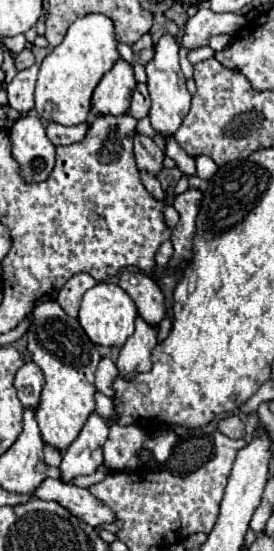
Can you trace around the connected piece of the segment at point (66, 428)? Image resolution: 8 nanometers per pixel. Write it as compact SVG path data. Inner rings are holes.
M47 301L35 307L33 321L27 329L29 337L29 353L31 359L41 367L45 375L45 385L41 391L37 423L41 429L41 437L47 445L55 447L57 451L65 451L79 435L83 423L95 409L95 369L99 363L99 353L95 345L89 341L85 331L81 329L79 321L65 315L57 301Z

